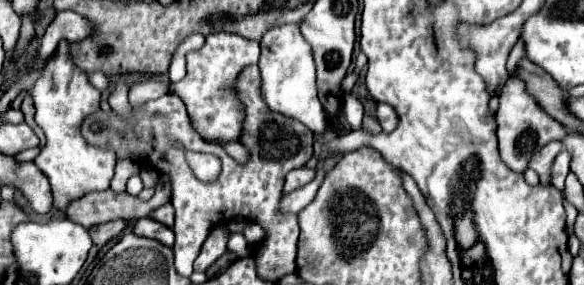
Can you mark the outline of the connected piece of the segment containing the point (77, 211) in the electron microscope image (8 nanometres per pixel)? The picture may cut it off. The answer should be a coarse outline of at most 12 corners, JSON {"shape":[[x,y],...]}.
{"shape":[[160,177],[150,201],[108,189],[70,203],[70,221],[90,229],[114,219],[134,221],[170,201]]}

